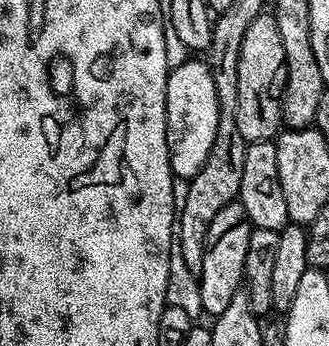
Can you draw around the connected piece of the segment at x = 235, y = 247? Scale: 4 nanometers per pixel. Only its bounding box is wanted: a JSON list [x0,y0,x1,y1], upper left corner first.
[196,202,253,318]

